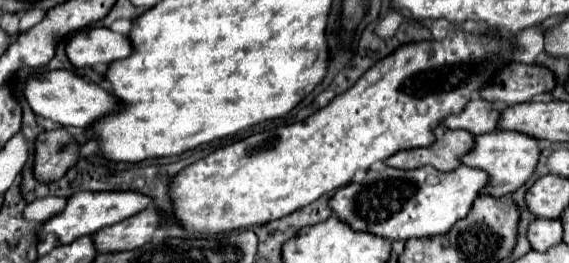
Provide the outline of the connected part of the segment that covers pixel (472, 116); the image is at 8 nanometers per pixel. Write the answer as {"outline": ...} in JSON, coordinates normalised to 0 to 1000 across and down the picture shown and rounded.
{"outline":[[[831,376],[807,437],[789,437],[779,475],[789,490],[821,490],[831,513],[849,513],[873,490],[873,460],[884,430],[884,399]]]}

